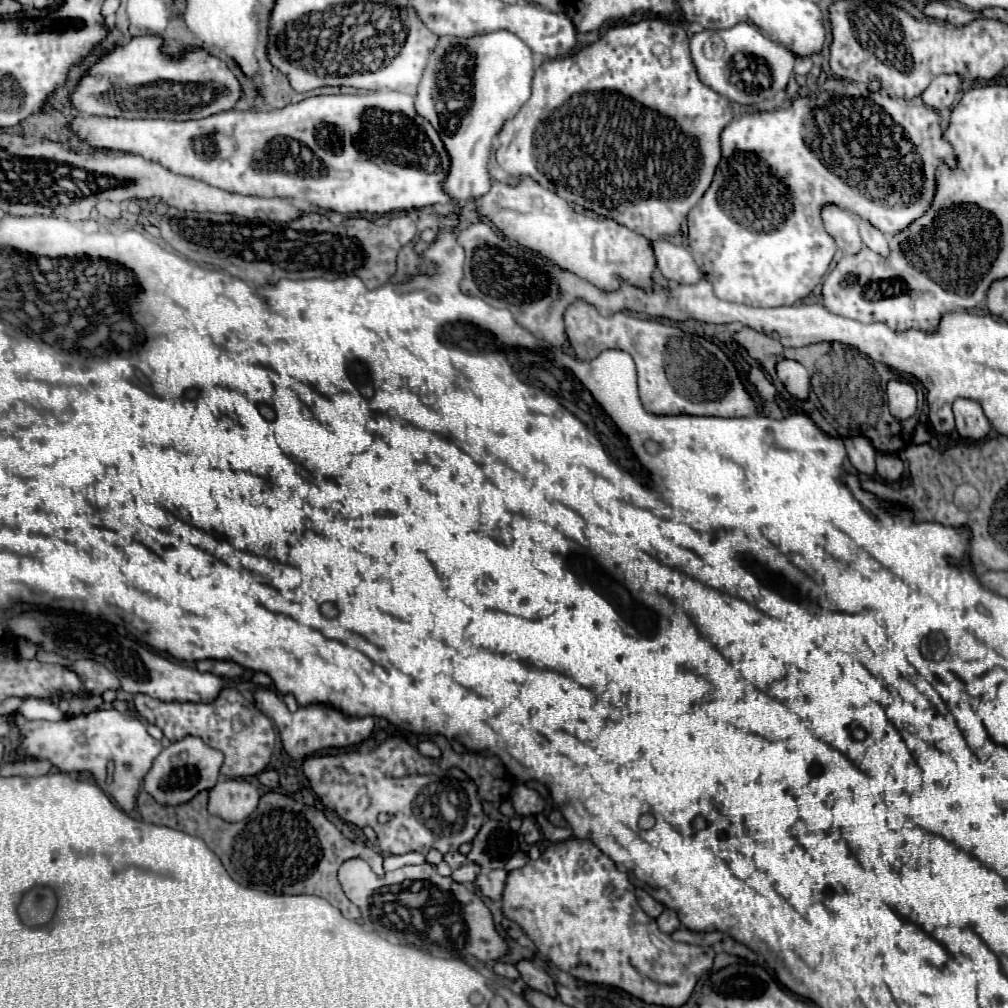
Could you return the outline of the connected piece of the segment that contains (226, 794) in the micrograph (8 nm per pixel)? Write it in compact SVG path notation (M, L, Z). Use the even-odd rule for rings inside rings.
M226 779L210 789L208 811L224 821L242 821L258 805L258 789L244 779Z

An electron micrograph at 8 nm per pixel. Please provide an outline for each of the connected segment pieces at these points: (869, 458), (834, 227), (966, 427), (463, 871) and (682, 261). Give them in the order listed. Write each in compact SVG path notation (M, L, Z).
M848 437L844 439L844 445L848 451L848 459L856 467L858 473L872 475L876 471L876 465L874 465L876 451L866 437Z
M826 203L820 211L824 229L834 237L836 245L844 253L858 253L862 249L862 239L858 233L858 221L848 211L842 211L834 203Z
M956 399L954 417L956 417L956 433L960 435L960 439L980 441L990 433L990 423L976 401Z
M464 863L462 867L454 869L452 879L458 883L474 883L476 875L480 873L480 865L472 865L472 863Z
M666 239L654 241L652 247L658 261L658 269L666 279L672 279L676 283L696 283L702 279L702 273L686 247L674 245Z

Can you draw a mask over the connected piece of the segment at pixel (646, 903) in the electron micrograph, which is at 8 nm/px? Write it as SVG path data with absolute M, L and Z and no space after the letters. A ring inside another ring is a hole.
M636 889L636 897L638 897L638 903L644 909L644 913L648 913L650 917L658 917L662 913L664 905L658 903L656 899L652 899L644 889Z

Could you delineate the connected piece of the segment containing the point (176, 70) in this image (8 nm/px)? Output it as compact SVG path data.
M156 35L134 37L124 45L114 45L114 49L104 53L80 79L76 91L70 95L72 107L86 115L124 117L124 119L172 119L172 121L202 119L220 111L234 109L234 105L242 97L242 89L238 79L222 59L200 49L190 49L180 59L170 59L160 51L160 47L162 39Z

